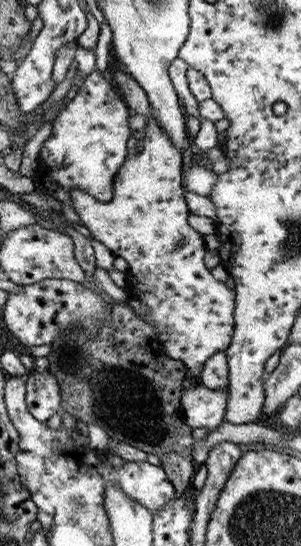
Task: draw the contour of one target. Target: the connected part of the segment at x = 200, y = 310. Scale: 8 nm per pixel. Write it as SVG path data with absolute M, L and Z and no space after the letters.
M111 60L112 68L107 70L107 78L121 95L122 101L130 112L139 114L147 120L147 127L143 131L142 141L133 158L126 159L117 174L111 180L112 198L107 203L91 198L88 193L78 188L68 190L72 208L79 216L92 237L104 245L115 257L122 257L126 261L125 281L123 286L130 291L129 298L138 299L149 308L147 320L151 327L156 327L156 339L162 347L162 353L169 359L179 360L187 369L186 378L197 385L200 371L209 356L215 352L223 352L230 344L233 331L234 292L229 290L223 282L211 276L203 264L203 254L206 251L204 237L199 235L187 224L187 206L181 192L180 170L182 167L181 152L169 143L169 137L159 131L157 122L151 119L149 103L142 87L128 74L121 71L119 61Z

